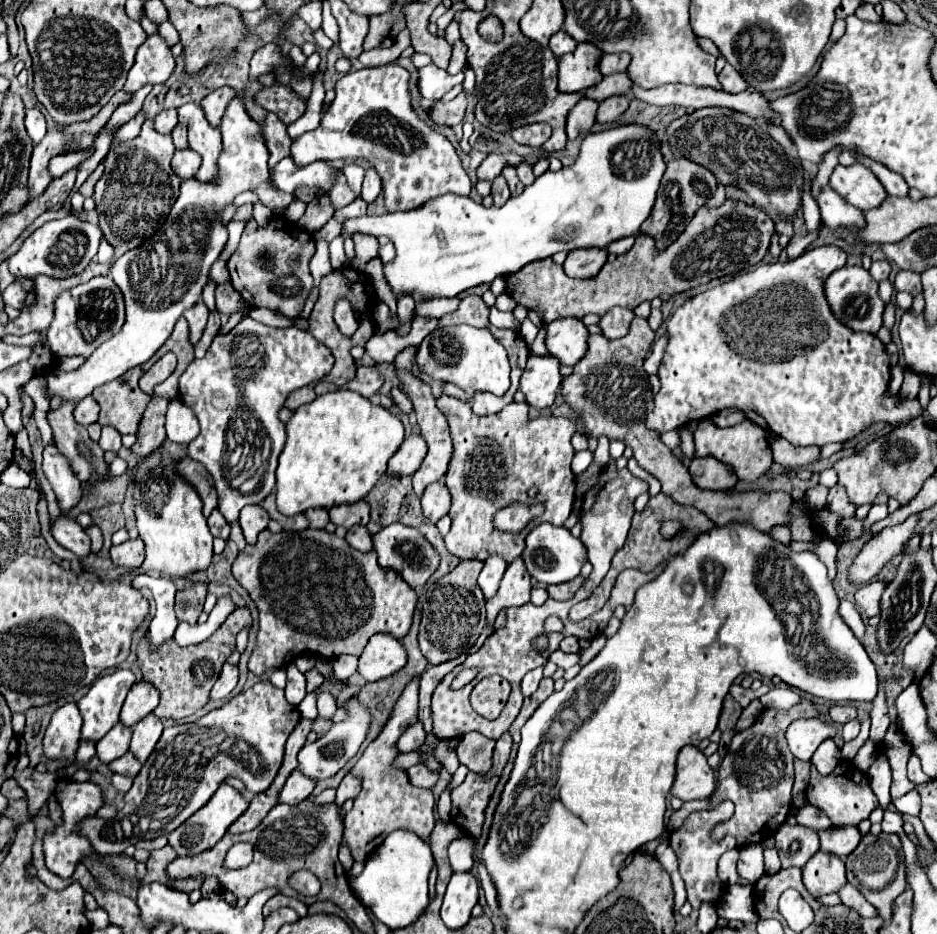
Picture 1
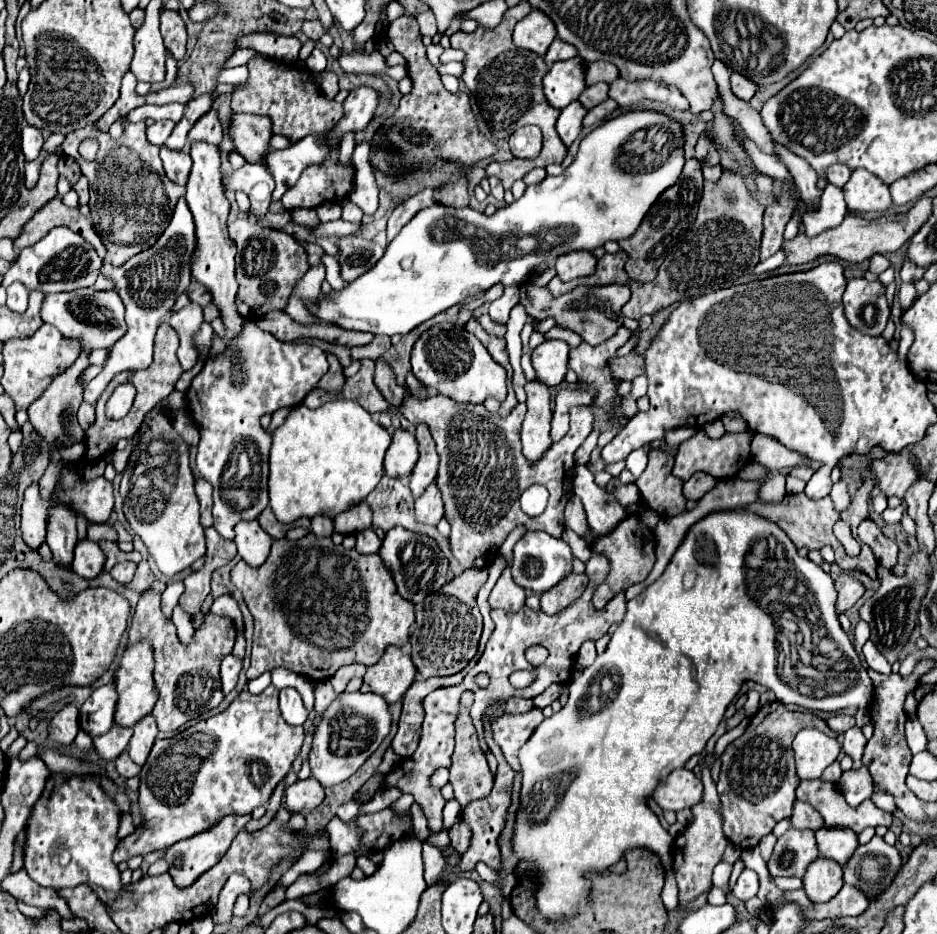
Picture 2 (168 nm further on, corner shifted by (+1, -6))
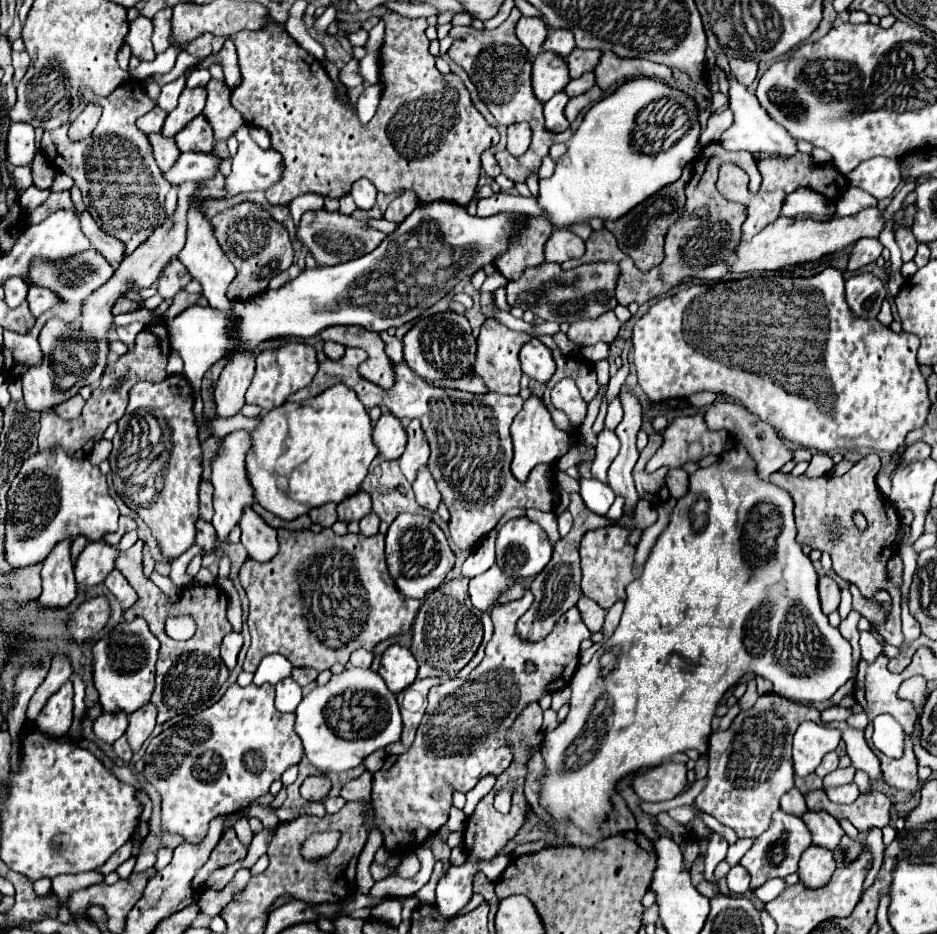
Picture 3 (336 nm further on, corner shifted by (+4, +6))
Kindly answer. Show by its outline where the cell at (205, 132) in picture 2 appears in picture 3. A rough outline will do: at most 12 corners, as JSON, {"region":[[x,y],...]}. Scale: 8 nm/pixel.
{"region":[[197,115],[175,135],[177,147],[213,151],[213,127]]}

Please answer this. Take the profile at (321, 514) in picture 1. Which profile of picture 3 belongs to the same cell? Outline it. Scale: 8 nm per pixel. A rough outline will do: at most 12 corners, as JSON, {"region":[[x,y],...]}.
{"region":[[335,505],[311,509],[309,517],[321,527],[337,521]]}

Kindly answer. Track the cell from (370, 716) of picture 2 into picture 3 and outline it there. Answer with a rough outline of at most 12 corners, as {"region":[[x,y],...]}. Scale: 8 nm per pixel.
{"region":[[347,667],[297,707],[307,759],[357,767],[397,741],[395,695]]}

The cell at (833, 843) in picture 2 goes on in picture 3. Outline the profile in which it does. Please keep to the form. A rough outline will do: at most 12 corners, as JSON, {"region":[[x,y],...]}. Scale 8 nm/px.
{"region":[[825,811],[803,815],[813,843],[835,849],[845,835]]}

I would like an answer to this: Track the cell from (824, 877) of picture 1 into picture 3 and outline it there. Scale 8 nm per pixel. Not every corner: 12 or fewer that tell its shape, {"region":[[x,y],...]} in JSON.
{"region":[[829,849],[803,851],[797,873],[809,889],[829,883],[835,859]]}

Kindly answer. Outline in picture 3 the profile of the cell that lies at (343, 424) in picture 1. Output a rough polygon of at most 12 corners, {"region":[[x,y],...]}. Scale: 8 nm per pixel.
{"region":[[333,385],[263,415],[255,499],[289,521],[359,491],[373,423]]}

